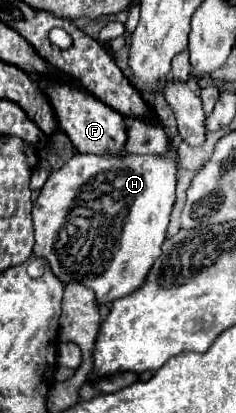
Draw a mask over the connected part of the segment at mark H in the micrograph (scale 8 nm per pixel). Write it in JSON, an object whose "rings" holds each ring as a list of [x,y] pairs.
{"rings":[[[169,146],[169,152],[163,156],[125,156],[125,158],[113,158],[113,156],[85,156],[85,154],[75,154],[69,162],[65,162],[65,166],[57,172],[53,172],[49,176],[49,180],[45,182],[45,186],[41,188],[35,204],[33,204],[33,228],[35,228],[35,246],[33,246],[33,254],[41,256],[49,262],[53,274],[63,282],[63,284],[83,284],[87,288],[91,288],[95,292],[97,304],[109,304],[117,298],[129,296],[131,292],[143,288],[145,280],[147,280],[147,272],[151,270],[151,264],[159,258],[161,246],[167,238],[167,224],[169,224],[169,216],[175,204],[175,148]]]}

